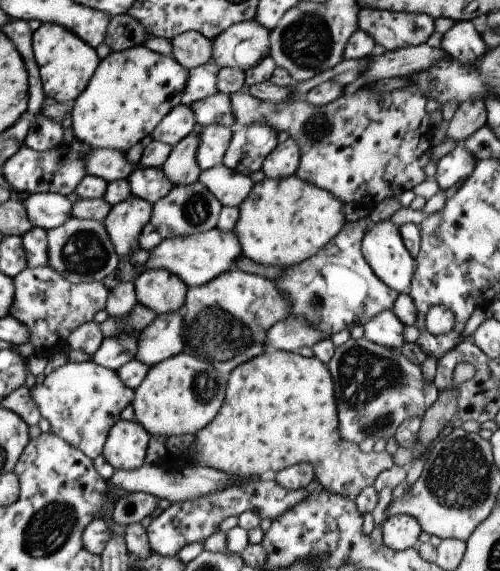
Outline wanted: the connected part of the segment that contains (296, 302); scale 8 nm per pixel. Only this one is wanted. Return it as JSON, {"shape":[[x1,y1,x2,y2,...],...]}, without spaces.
{"shape":[[347,222,338,230,333,240,328,240,310,258,299,264,282,268,280,276,274,280,274,288,278,288,278,292,288,300,292,317,304,320,308,326,330,337,342,330,350,331,354,327,362,327,372,316,390,311,398,294,382,284,364,261,360,250,364,233,365,231,356,222]]}

